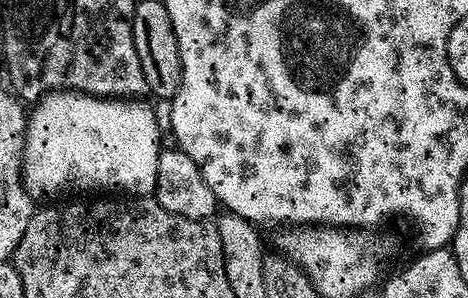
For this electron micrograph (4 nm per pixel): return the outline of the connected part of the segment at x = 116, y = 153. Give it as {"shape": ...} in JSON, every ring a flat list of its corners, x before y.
{"shape":[[86,91,51,92,35,109,30,109,27,117,27,135,23,142,23,167,21,169,23,185,32,198,39,196,55,196,66,188,76,188,79,192,87,192,90,188,124,188,127,192,136,192,139,198,150,197,154,188,160,183,158,178,158,158,161,153,159,146,159,120,155,112,147,104,139,100,102,100,99,96,86,96]]}

